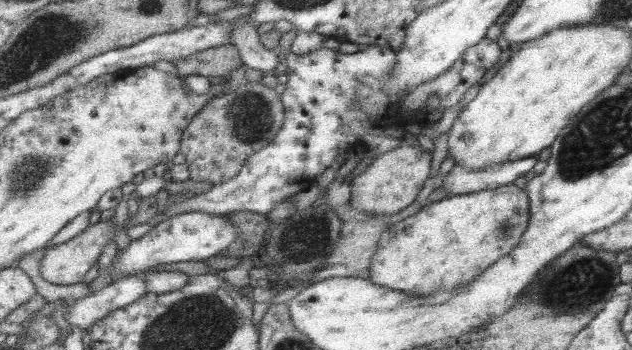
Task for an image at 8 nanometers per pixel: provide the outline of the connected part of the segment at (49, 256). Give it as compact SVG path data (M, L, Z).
M99 221L67 243L49 248L43 258L43 277L54 285L65 285L69 288L76 283L82 283L85 273L89 273L93 265L99 263L105 246L117 238L117 232L119 232L119 227L115 221Z

